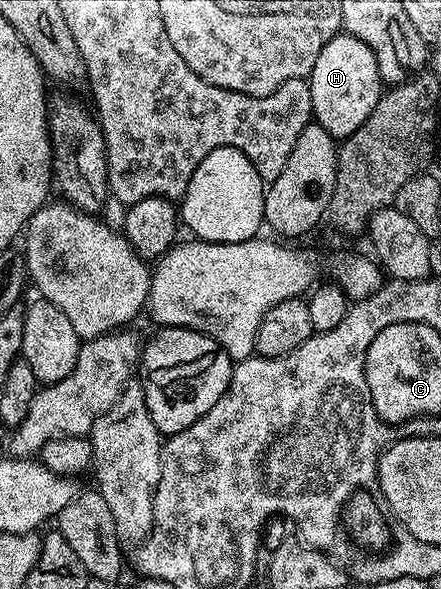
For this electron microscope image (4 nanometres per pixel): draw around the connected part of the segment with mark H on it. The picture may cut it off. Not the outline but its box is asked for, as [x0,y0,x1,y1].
[308,33,382,141]

